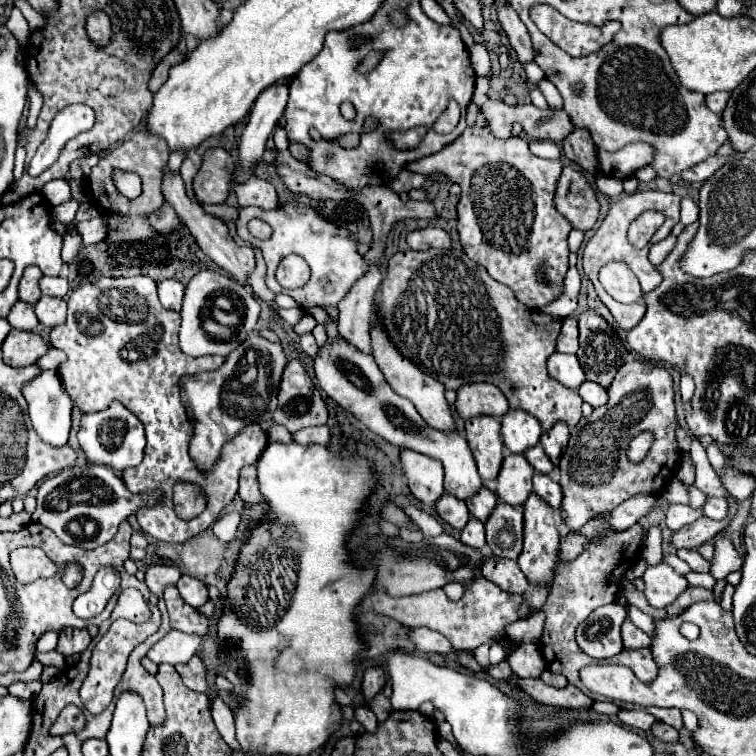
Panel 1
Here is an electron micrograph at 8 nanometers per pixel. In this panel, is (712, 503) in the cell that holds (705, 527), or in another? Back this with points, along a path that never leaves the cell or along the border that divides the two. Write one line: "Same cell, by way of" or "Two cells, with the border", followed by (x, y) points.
Two cells, with the border (705, 515), (707, 516), (707, 518), (712, 518), (713, 520), (725, 520), (729, 512), (729, 504), (726, 499)

